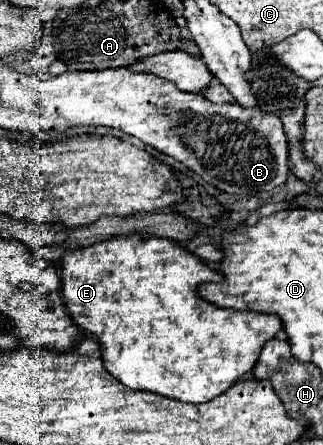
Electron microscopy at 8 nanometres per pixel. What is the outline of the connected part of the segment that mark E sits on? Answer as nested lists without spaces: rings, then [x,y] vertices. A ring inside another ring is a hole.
[[[112,237],[108,241],[102,243],[94,243],[88,247],[80,247],[74,251],[66,251],[64,257],[60,259],[60,279],[62,279],[62,299],[64,305],[70,313],[70,319],[74,321],[74,325],[78,325],[82,331],[92,333],[98,337],[100,345],[102,345],[102,359],[104,359],[104,367],[126,387],[130,389],[142,389],[142,391],[154,391],[158,395],[164,397],[172,397],[178,401],[186,401],[186,403],[206,403],[212,397],[218,397],[220,393],[224,393],[232,383],[236,383],[240,377],[244,377],[246,373],[252,371],[254,363],[258,361],[260,349],[262,345],[276,337],[276,333],[282,329],[282,323],[276,315],[260,315],[254,311],[236,311],[236,309],[226,309],[226,307],[216,307],[214,303],[208,303],[206,299],[200,297],[198,289],[204,283],[220,283],[222,275],[214,269],[210,269],[200,257],[196,257],[194,253],[190,253],[186,247],[178,245],[176,241],[162,241],[162,237]]]

